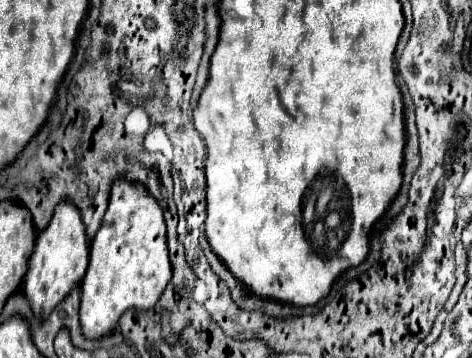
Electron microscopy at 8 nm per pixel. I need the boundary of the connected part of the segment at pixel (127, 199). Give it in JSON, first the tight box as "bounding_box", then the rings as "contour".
{"bounding_box":[80,178,172,338],"contour":[[[118,178],[110,204],[90,248],[90,264],[80,284],[80,324],[86,338],[110,334],[120,316],[130,310],[150,310],[172,278],[166,248],[166,222],[156,198],[138,182]]]}

